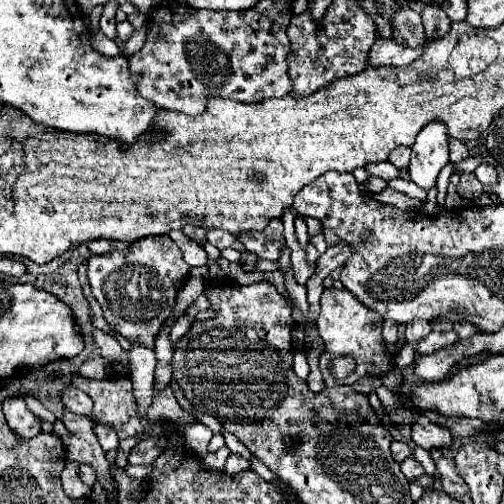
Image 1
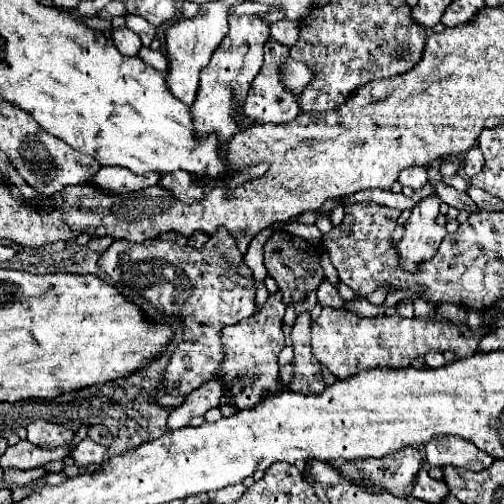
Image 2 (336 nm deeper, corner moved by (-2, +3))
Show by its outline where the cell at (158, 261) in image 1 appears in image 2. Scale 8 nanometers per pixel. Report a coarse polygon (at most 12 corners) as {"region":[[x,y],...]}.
{"region":[[219,229],[201,249],[117,239],[105,277],[179,317],[161,389],[187,397],[251,317],[251,269]]}

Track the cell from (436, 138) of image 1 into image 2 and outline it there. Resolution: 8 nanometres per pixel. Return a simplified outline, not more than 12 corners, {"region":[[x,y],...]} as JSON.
{"region":[[429,195],[411,209],[397,243],[403,269],[431,259],[447,235],[435,223],[441,199]]}

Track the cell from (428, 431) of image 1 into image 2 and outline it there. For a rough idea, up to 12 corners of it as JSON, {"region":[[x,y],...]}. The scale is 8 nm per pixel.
{"region":[[457,436],[425,445],[431,467],[481,471],[495,459]]}

